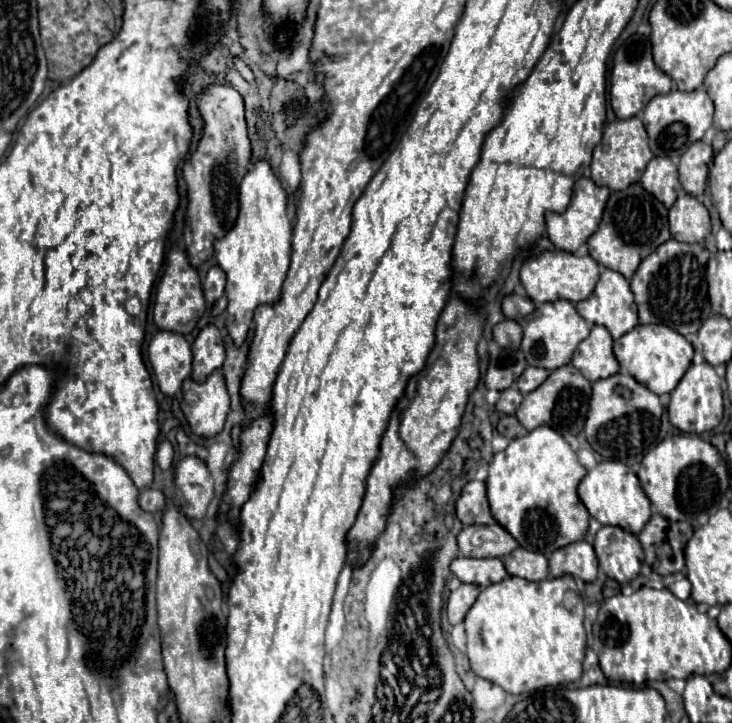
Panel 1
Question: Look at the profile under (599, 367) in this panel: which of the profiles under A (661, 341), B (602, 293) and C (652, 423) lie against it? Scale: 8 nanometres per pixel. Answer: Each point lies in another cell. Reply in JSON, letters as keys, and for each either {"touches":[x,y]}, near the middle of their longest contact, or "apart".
{"A":{"touches":[615,356]},"B":{"touches":[605,328]},"C":{"touches":[606,376]}}

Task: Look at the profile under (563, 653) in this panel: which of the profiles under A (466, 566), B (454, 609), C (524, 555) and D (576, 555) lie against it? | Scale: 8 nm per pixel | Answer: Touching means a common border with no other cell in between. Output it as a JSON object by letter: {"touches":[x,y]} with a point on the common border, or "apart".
{"A":{"touches":[495,582]},"B":{"touches":[471,605]},"C":{"touches":[526,578]},"D":{"touches":[564,574]}}

